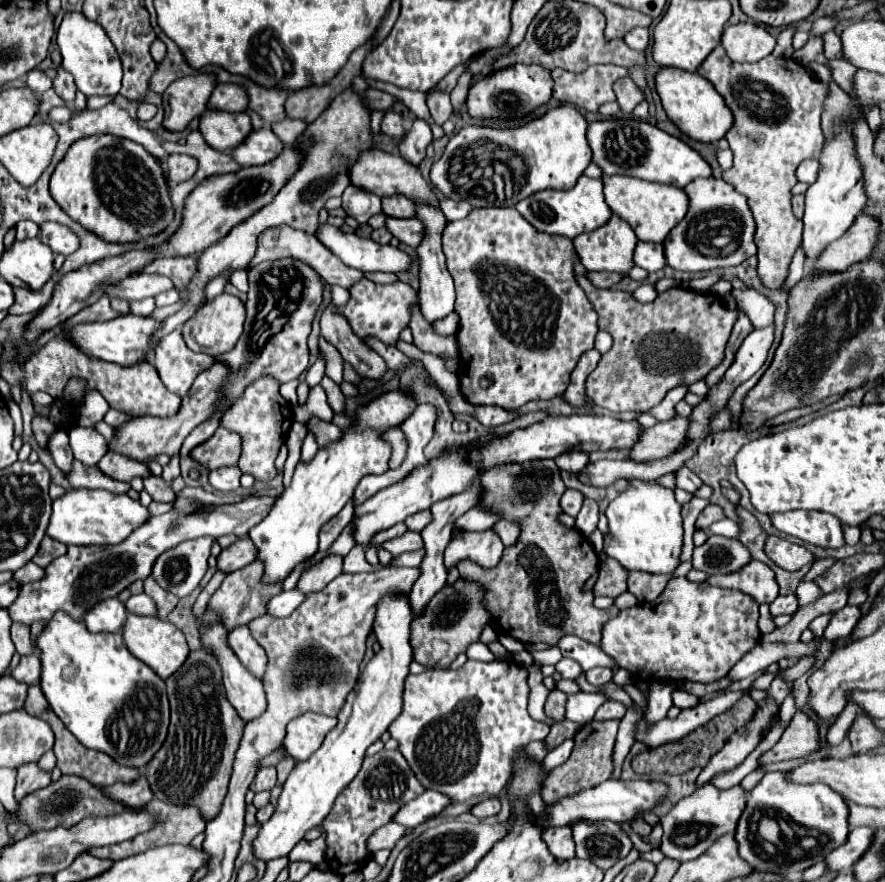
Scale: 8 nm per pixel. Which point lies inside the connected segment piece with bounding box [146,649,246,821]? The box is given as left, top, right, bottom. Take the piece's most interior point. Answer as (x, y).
(193, 768)

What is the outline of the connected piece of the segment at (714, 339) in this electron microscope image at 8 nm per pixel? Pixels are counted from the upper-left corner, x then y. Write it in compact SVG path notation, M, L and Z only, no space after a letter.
M576 275L576 281L584 289L586 297L598 313L598 327L602 331L608 331L614 339L610 351L600 359L598 367L586 379L586 393L596 405L610 409L614 413L648 411L664 399L668 389L676 385L692 385L704 379L708 371L712 371L712 367L716 367L724 357L724 347L736 321L736 311L724 309L720 297L712 293L696 293L690 289L672 287L666 293L658 295L652 303L644 305L634 301L630 293L614 289L596 289L592 287L592 283L588 283L584 275Z

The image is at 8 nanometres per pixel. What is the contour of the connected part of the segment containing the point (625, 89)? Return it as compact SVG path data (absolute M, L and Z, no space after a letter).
M630 77L618 79L618 81L616 81L616 87L614 87L614 93L616 93L616 101L618 101L620 107L622 107L622 113L632 113L632 109L634 109L640 101L644 101L642 89L640 89Z

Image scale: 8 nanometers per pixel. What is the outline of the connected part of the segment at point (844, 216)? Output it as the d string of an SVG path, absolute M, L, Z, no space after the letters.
M842 121L836 123L836 137L832 141L826 141L826 147L820 157L820 165L822 169L816 183L812 183L806 191L804 239L802 239L806 265L812 265L832 241L840 239L868 203L868 197L864 195L864 187L862 187L862 169L854 157L850 129Z

